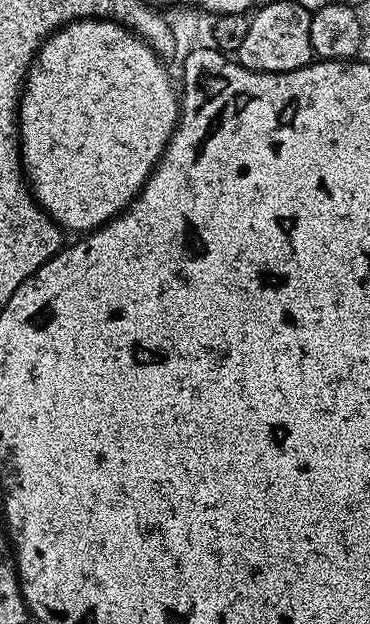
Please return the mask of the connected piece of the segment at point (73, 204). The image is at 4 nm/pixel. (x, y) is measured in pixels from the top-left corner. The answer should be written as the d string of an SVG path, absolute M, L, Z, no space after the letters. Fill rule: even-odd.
M81 18L78 22L68 22L65 26L60 27L57 33L50 34L41 44L40 50L37 51L36 58L33 59L33 65L30 66L28 74L25 76L25 85L21 91L21 104L19 107L19 141L21 144L21 164L23 173L27 179L27 185L34 198L37 199L38 206L61 227L62 231L69 232L69 230L81 230L77 232L88 232L97 229L98 226L104 226L105 223L116 218L118 214L128 208L133 201L137 199L137 193L145 186L146 180L152 174L153 169L156 168L158 160L163 156L163 152L167 148L167 144L171 140L173 130L177 127L177 120L181 116L181 99L178 91L173 91L173 82L169 79L169 74L165 71L166 63L157 57L157 53L152 50L145 41L144 37L133 33L128 26L121 25L120 22L110 22L107 18Z

